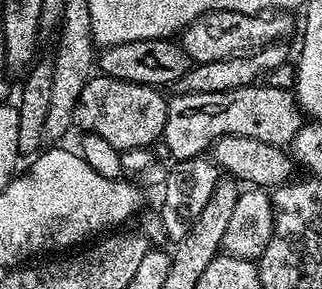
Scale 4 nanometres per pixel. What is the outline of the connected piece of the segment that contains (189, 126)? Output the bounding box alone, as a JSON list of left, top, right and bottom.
[160,85,303,160]

